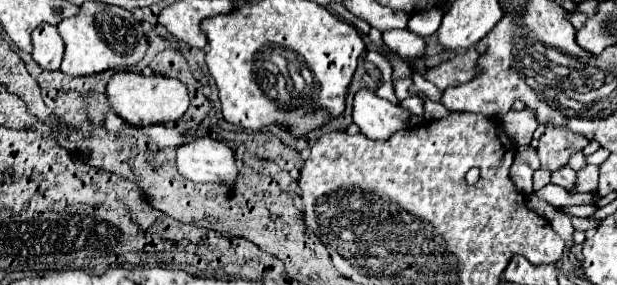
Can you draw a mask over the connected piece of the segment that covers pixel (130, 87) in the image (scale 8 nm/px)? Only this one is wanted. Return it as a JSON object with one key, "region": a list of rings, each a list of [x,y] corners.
{"region":[[[133,71],[113,73],[113,77],[107,83],[107,99],[119,117],[123,117],[127,123],[137,127],[149,125],[149,123],[161,123],[161,121],[175,121],[189,107],[187,89],[179,79],[171,79],[163,75],[145,77]]]}

